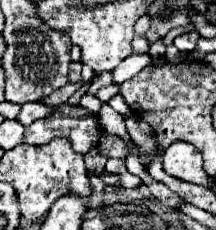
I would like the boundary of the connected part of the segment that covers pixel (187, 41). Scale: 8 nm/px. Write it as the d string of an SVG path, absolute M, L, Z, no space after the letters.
M189 32L189 34L177 36L173 44L175 44L179 50L183 50L183 52L193 52L197 40L199 40L199 34L197 34L197 32Z

